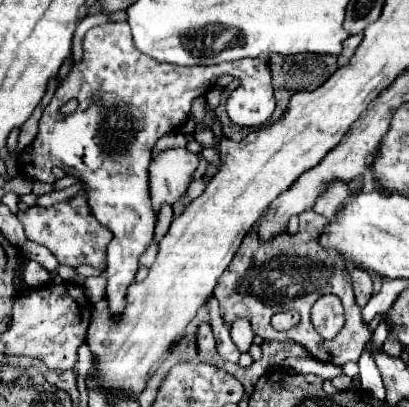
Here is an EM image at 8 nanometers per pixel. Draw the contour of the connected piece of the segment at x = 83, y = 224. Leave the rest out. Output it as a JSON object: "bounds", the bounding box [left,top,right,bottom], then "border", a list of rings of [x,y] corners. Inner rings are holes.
{"bounds":[18,190,112,272],"border":[[[80,190],[72,200],[54,204],[50,208],[32,206],[26,212],[18,212],[18,218],[26,230],[28,240],[46,246],[60,264],[72,266],[72,268],[88,264],[102,272],[106,270],[106,246],[112,240],[112,232],[104,228],[96,218],[90,216],[84,190]]]}

